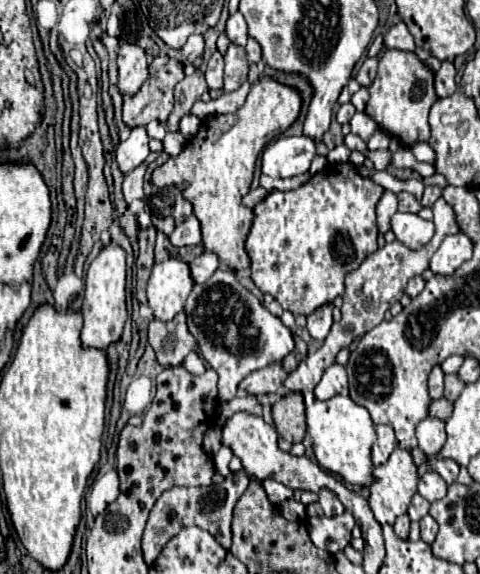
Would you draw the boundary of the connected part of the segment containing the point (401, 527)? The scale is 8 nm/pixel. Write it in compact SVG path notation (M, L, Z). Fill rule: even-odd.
M400 515L394 523L394 531L400 539L408 539L408 529L410 529L410 517L408 515Z

